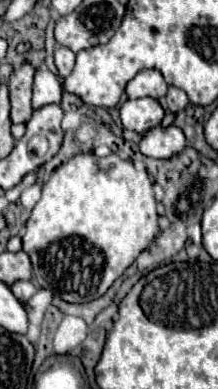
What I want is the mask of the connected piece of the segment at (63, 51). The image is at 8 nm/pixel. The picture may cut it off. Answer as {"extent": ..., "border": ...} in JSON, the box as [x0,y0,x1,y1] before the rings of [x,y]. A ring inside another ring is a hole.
{"extent":[54,46,76,78],"border":[[[56,46],[56,52],[54,52],[54,60],[56,60],[56,68],[58,72],[66,78],[72,68],[74,68],[74,60],[76,60],[76,54],[70,50],[70,48],[64,48],[64,46]]]}

